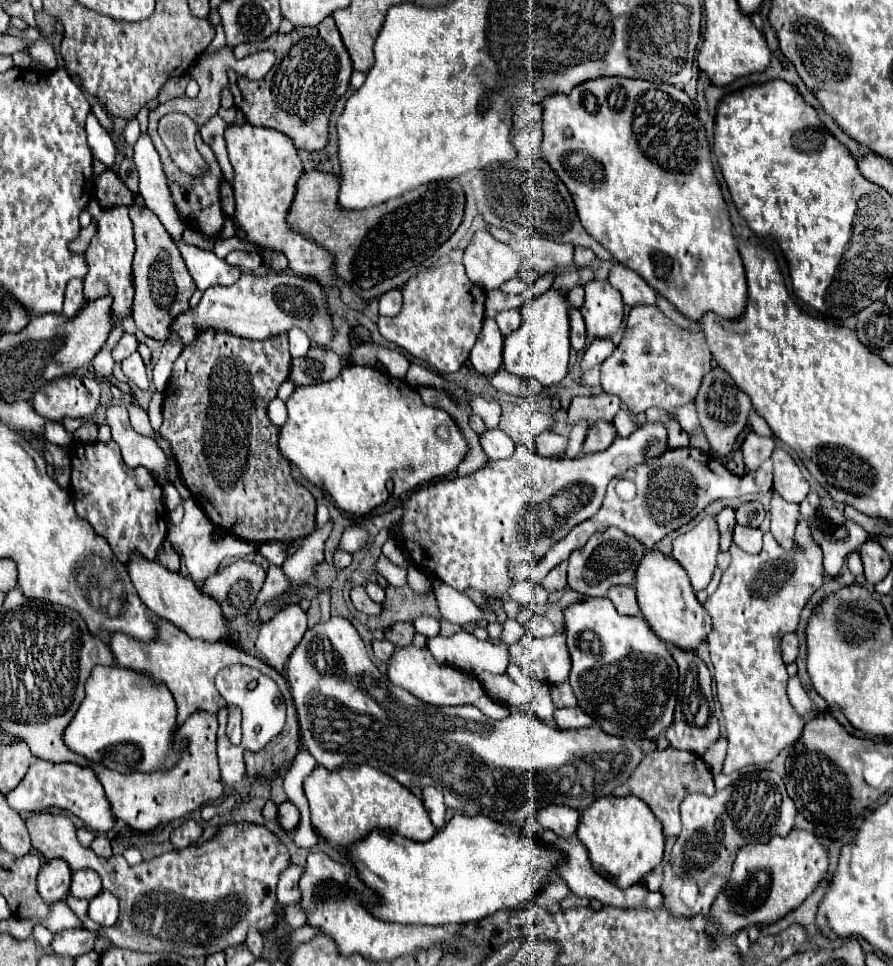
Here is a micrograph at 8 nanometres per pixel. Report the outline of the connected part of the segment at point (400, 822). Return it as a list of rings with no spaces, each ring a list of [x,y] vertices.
[[[316,766],[304,780],[304,794],[316,832],[334,846],[352,846],[374,828],[396,832],[414,842],[428,842],[436,834],[422,800],[388,774],[370,766],[338,768],[334,772]]]

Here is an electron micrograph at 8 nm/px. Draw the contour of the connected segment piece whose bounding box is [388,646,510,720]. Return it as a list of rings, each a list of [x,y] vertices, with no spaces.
[[[416,646],[398,648],[398,654],[394,654],[394,658],[388,664],[388,678],[394,686],[400,686],[408,690],[410,694],[414,694],[416,698],[420,698],[422,702],[428,702],[434,706],[466,706],[468,704],[468,706],[480,708],[488,718],[494,718],[494,720],[502,720],[510,716],[510,708],[494,702],[474,676],[462,670],[454,670],[452,666],[438,664],[434,656],[430,654],[430,650],[426,648],[416,648]]]

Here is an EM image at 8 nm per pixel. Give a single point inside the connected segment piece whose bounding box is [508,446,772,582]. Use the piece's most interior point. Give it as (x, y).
(669, 493)

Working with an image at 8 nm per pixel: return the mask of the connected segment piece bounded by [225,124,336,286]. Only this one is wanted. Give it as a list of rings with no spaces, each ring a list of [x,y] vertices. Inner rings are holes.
[[[244,124],[229,125],[225,132],[225,142],[229,161],[236,172],[236,222],[246,232],[248,240],[282,252],[288,258],[294,274],[316,276],[322,286],[332,286],[336,282],[332,270],[332,256],[326,254],[326,250],[320,250],[316,242],[310,242],[292,232],[286,224],[286,214],[294,198],[296,182],[302,176],[302,162],[290,138],[286,138],[278,130],[254,128],[250,124]]]

